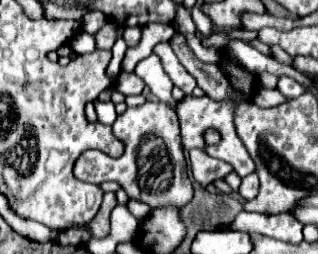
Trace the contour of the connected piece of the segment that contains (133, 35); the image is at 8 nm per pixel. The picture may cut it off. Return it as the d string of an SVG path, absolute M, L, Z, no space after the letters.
M128 26L128 28L124 30L124 40L126 40L126 44L128 44L130 48L132 48L132 46L138 46L140 36L142 36L142 28L140 28L140 26Z

